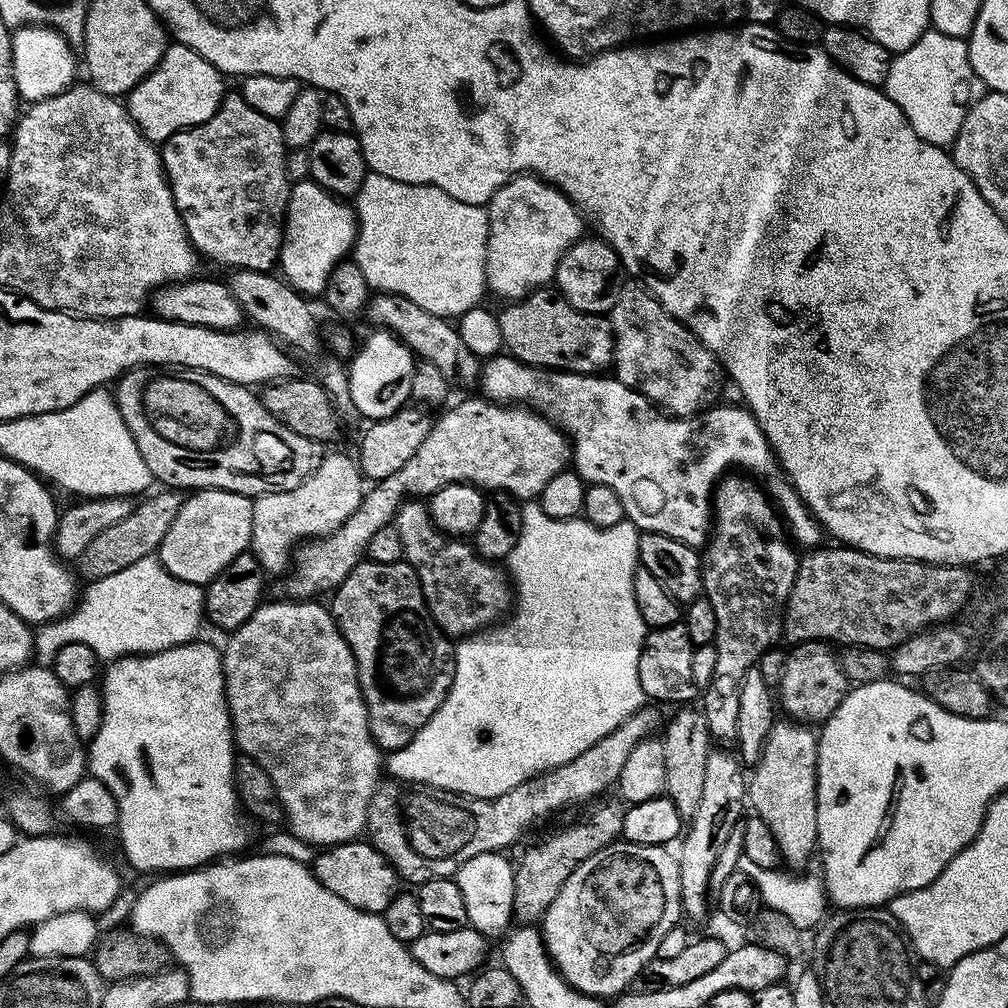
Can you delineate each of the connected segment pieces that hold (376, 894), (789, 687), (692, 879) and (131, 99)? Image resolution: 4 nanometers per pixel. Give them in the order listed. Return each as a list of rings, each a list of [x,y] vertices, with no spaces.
[[[360,838],[350,840],[347,844],[333,844],[317,851],[316,859],[310,867],[316,875],[317,882],[326,886],[330,894],[338,894],[342,902],[354,906],[360,912],[384,913],[402,884],[395,866],[372,843]]]
[[[802,640],[791,645],[788,652],[786,670],[782,670],[782,682],[778,686],[778,704],[785,717],[809,726],[823,725],[838,710],[840,703],[847,698],[850,682],[840,669],[840,661],[835,651],[831,652],[829,645],[823,640]]]
[[[716,748],[709,751],[706,760],[705,781],[704,785],[702,785],[701,801],[698,810],[687,821],[686,831],[679,841],[679,844],[681,843],[680,852],[678,851],[678,863],[680,866],[680,907],[687,919],[689,916],[692,920],[700,920],[707,914],[708,900],[710,900],[708,883],[710,882],[711,871],[714,870],[714,864],[717,861],[718,854],[721,853],[722,846],[725,845],[731,830],[733,830],[734,826],[741,823],[746,812],[746,803],[748,800],[747,779],[745,773],[740,773],[740,768],[742,769],[741,761],[735,753],[729,752],[716,750]]]
[[[179,42],[169,43],[156,68],[127,94],[128,116],[151,144],[163,145],[174,134],[214,118],[226,95],[224,80],[225,73],[202,58],[202,54]]]

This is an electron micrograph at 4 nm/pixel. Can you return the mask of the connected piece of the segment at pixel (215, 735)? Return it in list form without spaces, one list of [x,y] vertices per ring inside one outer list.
[[[179,644],[161,652],[147,654],[125,654],[113,660],[103,669],[102,691],[104,694],[104,713],[102,726],[98,734],[86,748],[86,768],[91,779],[102,782],[114,794],[118,814],[115,831],[120,831],[120,848],[124,856],[140,872],[156,872],[152,874],[175,874],[187,872],[193,868],[219,861],[245,851],[248,844],[248,828],[244,825],[245,817],[236,813],[238,797],[234,779],[234,737],[232,735],[232,715],[228,713],[228,699],[224,693],[224,657],[221,649],[212,644]]]

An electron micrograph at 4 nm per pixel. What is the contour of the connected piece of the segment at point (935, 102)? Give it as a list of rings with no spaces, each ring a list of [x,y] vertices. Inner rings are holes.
[[[935,30],[924,32],[914,46],[893,55],[882,90],[906,114],[906,122],[910,122],[918,138],[943,149],[955,144],[966,114],[986,91],[982,78],[970,66],[967,39]]]

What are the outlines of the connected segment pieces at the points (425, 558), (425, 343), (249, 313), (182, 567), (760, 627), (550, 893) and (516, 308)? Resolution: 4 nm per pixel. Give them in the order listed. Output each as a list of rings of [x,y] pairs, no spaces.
[[[405,499],[400,509],[396,511],[394,527],[398,530],[398,538],[402,538],[404,559],[418,574],[428,613],[432,615],[433,622],[444,631],[445,636],[449,638],[471,636],[509,615],[514,604],[514,588],[507,571],[493,561],[481,558],[471,543],[460,538],[449,538],[440,532],[438,526],[434,526],[428,513],[428,505],[423,499]]]
[[[393,292],[369,295],[367,316],[373,329],[393,332],[420,360],[433,363],[453,389],[475,389],[479,385],[481,357],[475,356],[466,346],[466,342],[462,342],[456,324],[451,319],[430,314],[430,310],[422,310],[422,306],[410,302],[410,298],[402,298]]]
[[[236,270],[231,273],[232,277],[227,277],[226,283],[238,306],[242,306],[245,317],[249,321],[253,320],[257,329],[267,332],[274,337],[285,349],[291,350],[297,357],[316,356],[320,352],[320,324],[316,321],[316,316],[312,313],[309,297],[301,296],[288,285],[287,280],[272,272],[258,272],[256,270]]]
[[[201,488],[193,491],[192,496],[181,503],[178,510],[178,518],[174,518],[174,526],[166,530],[166,538],[162,538],[160,551],[158,553],[158,563],[174,578],[182,582],[190,582],[206,586],[221,570],[238,554],[249,551],[252,543],[252,501],[253,497],[243,496],[230,490],[221,488]]]
[[[725,475],[713,491],[710,503],[714,531],[702,552],[703,595],[710,602],[710,606],[714,606],[714,614],[718,617],[718,630],[714,641],[718,659],[714,666],[714,678],[710,678],[710,682],[702,690],[702,711],[708,723],[709,737],[713,741],[728,742],[735,741],[738,734],[740,681],[746,678],[751,668],[759,665],[760,655],[779,641],[776,639],[781,639],[784,630],[784,607],[788,604],[790,590],[794,586],[798,563],[798,552],[786,535],[785,521],[778,515],[777,509],[776,512],[772,509],[773,501],[766,495],[765,489],[756,488],[757,481],[747,475],[732,475]]]
[[[619,803],[616,804],[598,805],[585,820],[558,829],[553,836],[526,849],[521,854],[520,861],[515,861],[514,916],[521,925],[531,925],[543,917],[550,902],[558,898],[558,890],[562,890],[566,878],[570,878],[576,867],[590,858],[590,854],[598,854],[598,850],[602,850],[607,844],[615,844],[621,839],[624,808]]]
[[[545,286],[537,288],[521,300],[513,300],[503,305],[504,309],[496,312],[498,318],[498,330],[502,330],[503,351],[523,364],[532,368],[542,368],[553,372],[580,372],[583,376],[603,373],[613,367],[612,355],[614,346],[614,334],[612,322],[607,315],[599,312],[583,312],[570,302],[558,290]]]

